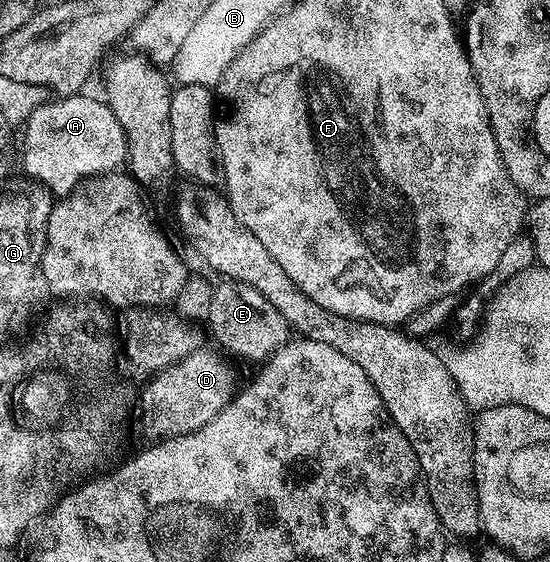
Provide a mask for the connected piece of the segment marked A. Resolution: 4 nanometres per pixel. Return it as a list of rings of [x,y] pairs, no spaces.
[[[87,92],[70,94],[68,98],[55,98],[39,102],[35,111],[25,120],[23,130],[23,170],[28,179],[40,182],[52,195],[62,196],[78,186],[84,178],[94,174],[110,174],[128,161],[127,137],[106,101],[90,98]]]

